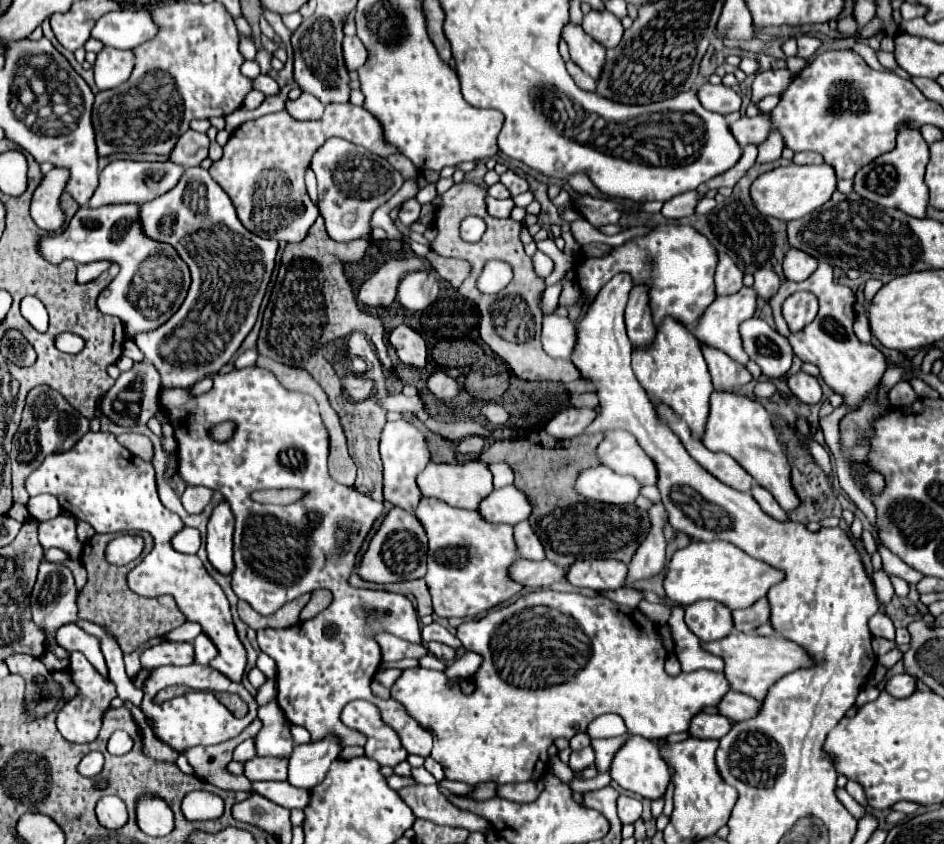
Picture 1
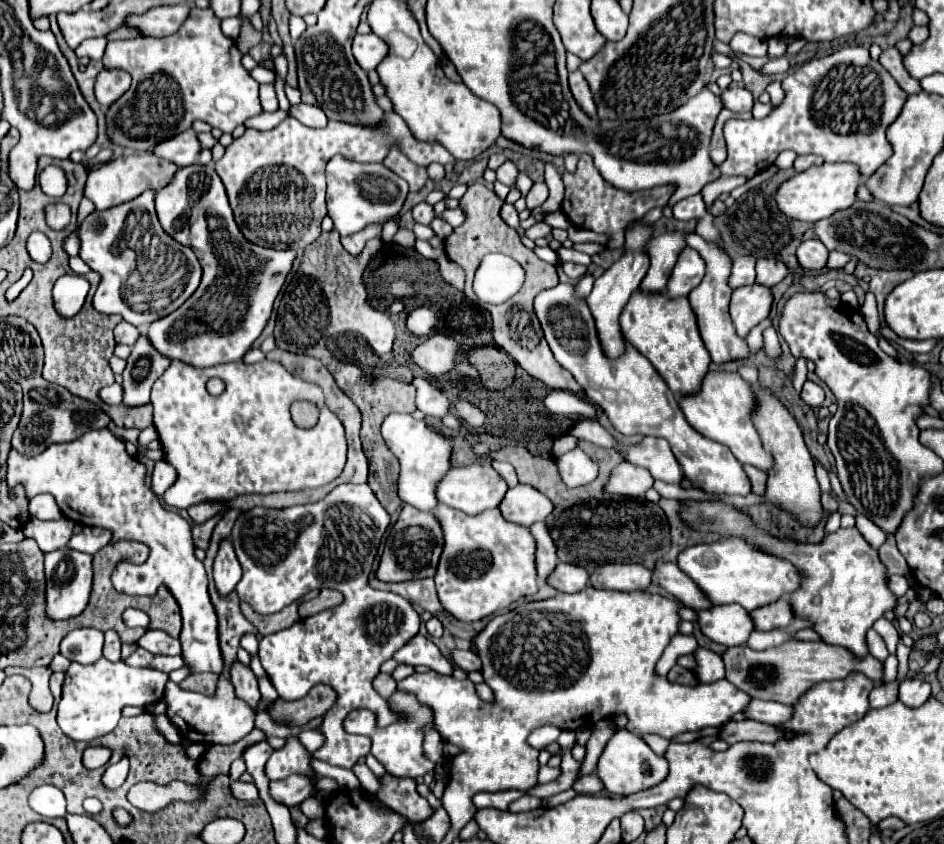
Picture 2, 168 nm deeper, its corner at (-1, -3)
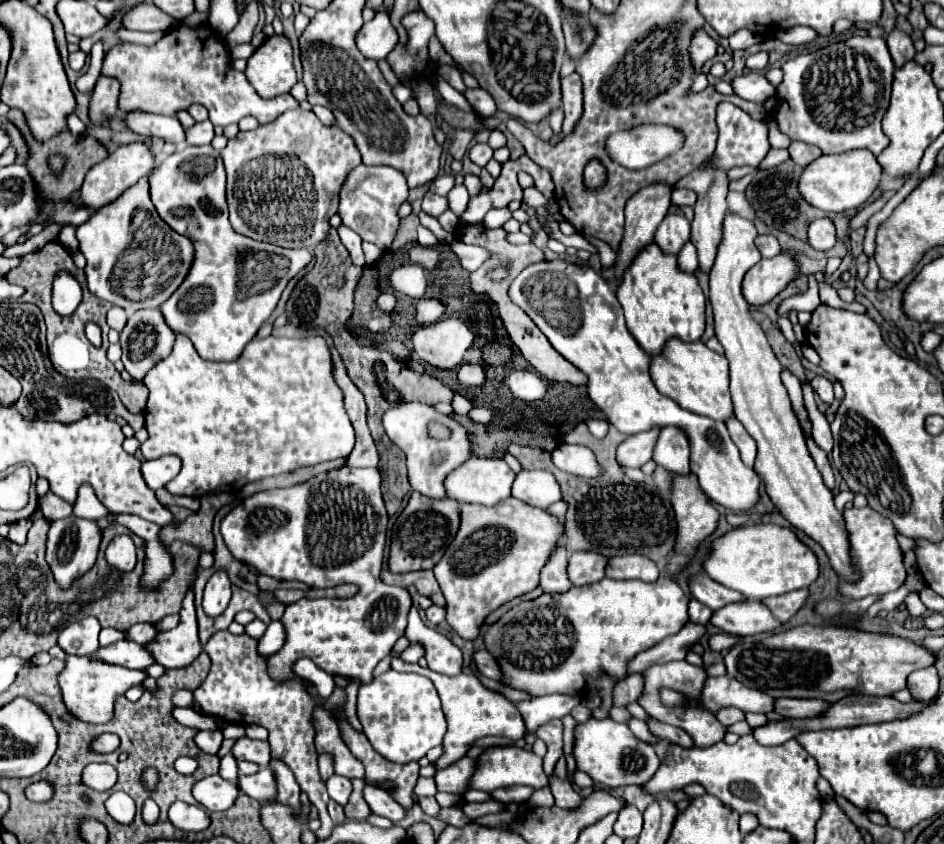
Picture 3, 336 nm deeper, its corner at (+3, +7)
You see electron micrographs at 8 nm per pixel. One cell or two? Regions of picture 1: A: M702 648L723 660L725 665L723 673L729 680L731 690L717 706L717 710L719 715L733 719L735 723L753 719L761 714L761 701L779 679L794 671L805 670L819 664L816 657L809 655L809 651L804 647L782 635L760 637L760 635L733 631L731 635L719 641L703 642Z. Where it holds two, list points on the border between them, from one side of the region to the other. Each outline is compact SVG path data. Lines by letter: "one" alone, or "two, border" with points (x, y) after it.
A: two, border (731, 690), (743, 692), (760, 702)

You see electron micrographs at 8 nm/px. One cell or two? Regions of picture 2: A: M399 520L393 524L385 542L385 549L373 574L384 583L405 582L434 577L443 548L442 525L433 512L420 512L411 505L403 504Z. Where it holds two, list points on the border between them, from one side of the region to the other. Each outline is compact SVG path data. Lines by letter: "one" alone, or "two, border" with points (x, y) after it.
A: one

